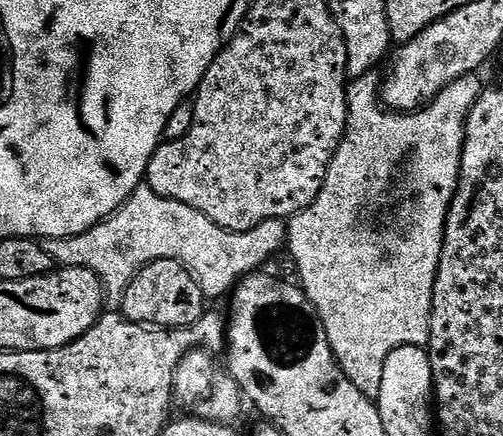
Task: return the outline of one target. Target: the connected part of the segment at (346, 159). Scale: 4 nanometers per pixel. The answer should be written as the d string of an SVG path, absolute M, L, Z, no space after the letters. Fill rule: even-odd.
M373 72L363 74L351 79L348 84L348 123L344 129L344 139L338 144L334 156L328 165L326 180L322 184L322 192L318 192L318 200L310 204L302 212L298 212L292 218L287 219L288 241L286 243L287 253L292 253L292 262L296 265L296 270L300 273L298 285L303 290L304 295L314 304L318 316L322 320L322 328L326 328L326 340L330 340L332 354L336 357L337 364L342 368L342 372L362 392L362 396L376 399L378 392L382 392L382 368L386 364L386 356L394 352L394 348L403 346L423 346L427 347L430 336L430 316L432 315L432 297L434 296L434 280L436 279L436 269L440 263L440 253L444 243L444 225L448 209L452 203L452 198L456 194L458 180L460 179L460 165L462 164L462 148L464 147L464 125L478 100L478 96L486 88L485 83L480 83L479 73L467 74L458 80L454 80L446 88L442 88L440 95L423 106L421 110L411 112L397 112L388 109L382 101L382 78L379 73ZM400 174L400 194L405 198L405 202L400 206L400 215L396 218L396 226L400 229L400 235L392 242L392 254L384 254L382 247L376 243L376 238L372 234L367 234L364 230L356 230L356 221L360 218L360 209L363 208L368 214L376 214L384 206L384 194L392 190L392 181Z

